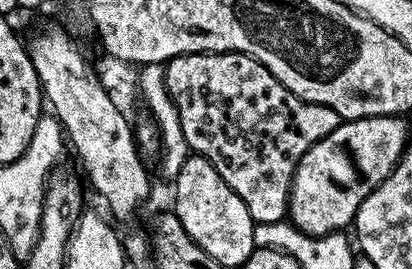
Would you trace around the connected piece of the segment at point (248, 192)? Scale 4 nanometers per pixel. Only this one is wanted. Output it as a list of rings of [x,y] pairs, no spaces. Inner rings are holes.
[[[189,52],[187,56],[176,56],[167,61],[164,64],[164,73],[166,74],[166,90],[176,107],[182,134],[186,138],[189,149],[195,155],[206,158],[206,162],[210,162],[210,166],[214,166],[214,170],[222,174],[222,182],[226,182],[226,186],[230,186],[230,190],[234,190],[234,194],[238,194],[238,198],[246,202],[246,210],[250,210],[253,224],[273,224],[285,219],[288,216],[288,195],[292,193],[292,179],[298,162],[306,154],[306,150],[310,150],[310,146],[326,138],[326,134],[333,132],[342,123],[339,114],[330,106],[308,104],[304,100],[299,100],[290,89],[282,86],[282,82],[278,82],[278,78],[274,78],[274,74],[270,74],[270,70],[266,70],[266,66],[262,66],[253,56],[247,56],[241,52]]]

